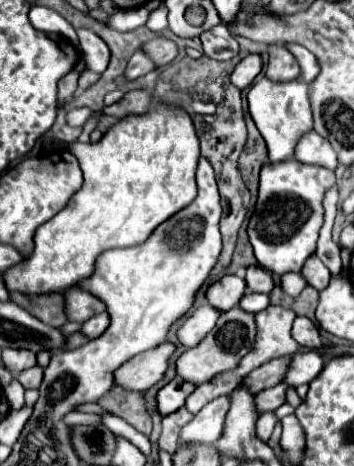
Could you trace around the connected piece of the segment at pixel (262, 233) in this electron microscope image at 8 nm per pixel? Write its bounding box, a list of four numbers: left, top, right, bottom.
[248,160,336,274]

